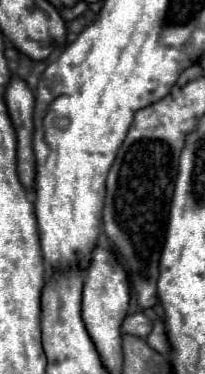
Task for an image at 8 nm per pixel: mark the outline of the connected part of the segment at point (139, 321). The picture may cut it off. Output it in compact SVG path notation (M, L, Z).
M133 313L125 317L121 331L137 337L147 337L151 333L151 321L143 313Z

